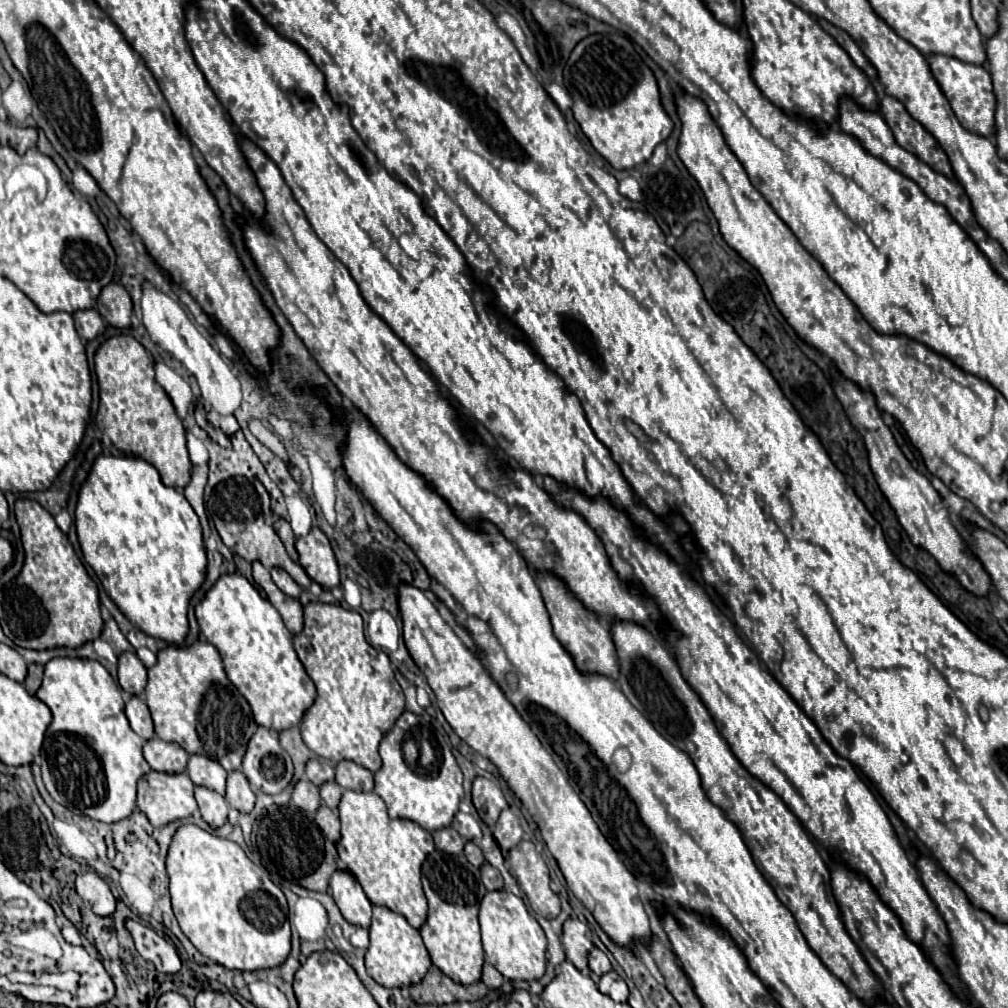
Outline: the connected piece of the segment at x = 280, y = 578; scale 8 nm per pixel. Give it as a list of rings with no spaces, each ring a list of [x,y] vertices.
[[[271,568],[271,576],[273,576],[273,582],[279,586],[281,592],[285,592],[291,598],[299,598],[301,586],[283,568]]]

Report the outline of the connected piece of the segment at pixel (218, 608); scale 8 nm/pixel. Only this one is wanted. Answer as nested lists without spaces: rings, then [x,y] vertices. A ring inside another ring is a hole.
[[[227,572],[219,576],[219,580],[207,590],[203,600],[195,606],[195,618],[199,622],[201,632],[205,638],[219,650],[223,658],[223,666],[227,672],[227,678],[235,684],[235,688],[247,698],[253,710],[253,718],[259,726],[273,728],[273,730],[285,730],[291,726],[297,726],[301,722],[303,712],[313,704],[315,700],[315,686],[311,678],[307,676],[303,664],[299,662],[291,634],[285,628],[279,612],[273,608],[273,604],[259,594],[259,590],[241,574],[241,572]]]

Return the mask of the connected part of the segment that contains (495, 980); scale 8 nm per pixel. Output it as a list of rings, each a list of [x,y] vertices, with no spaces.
[[[489,962],[483,964],[483,976],[481,976],[481,980],[483,980],[489,988],[493,988],[493,990],[503,984],[503,976],[501,976]]]

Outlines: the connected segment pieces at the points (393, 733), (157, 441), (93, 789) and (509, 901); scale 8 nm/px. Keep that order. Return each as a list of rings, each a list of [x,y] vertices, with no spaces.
[[[405,710],[397,718],[393,728],[383,736],[383,740],[379,744],[379,754],[381,754],[383,766],[373,774],[375,792],[385,802],[389,816],[391,818],[409,818],[429,832],[449,826],[455,812],[459,810],[459,802],[463,798],[463,774],[461,774],[461,768],[459,768],[455,756],[451,754],[451,748],[435,736],[433,726],[423,716]]]
[[[117,334],[101,342],[95,352],[99,382],[99,410],[95,424],[103,434],[103,446],[113,456],[137,456],[153,464],[165,486],[185,488],[191,478],[191,460],[185,448],[185,428],[165,390],[155,380],[153,358],[129,334]]]
[[[57,656],[45,664],[37,698],[53,712],[39,762],[51,798],[73,814],[93,820],[127,818],[135,808],[137,780],[151,768],[141,754],[143,738],[127,722],[119,684],[97,660]]]
[[[495,890],[495,892],[487,892],[481,900],[479,906],[479,924],[481,924],[481,938],[483,938],[483,950],[487,960],[509,980],[537,980],[545,974],[545,950],[547,950],[547,938],[541,930],[541,926],[537,924],[537,920],[527,912],[525,902],[505,890]]]

